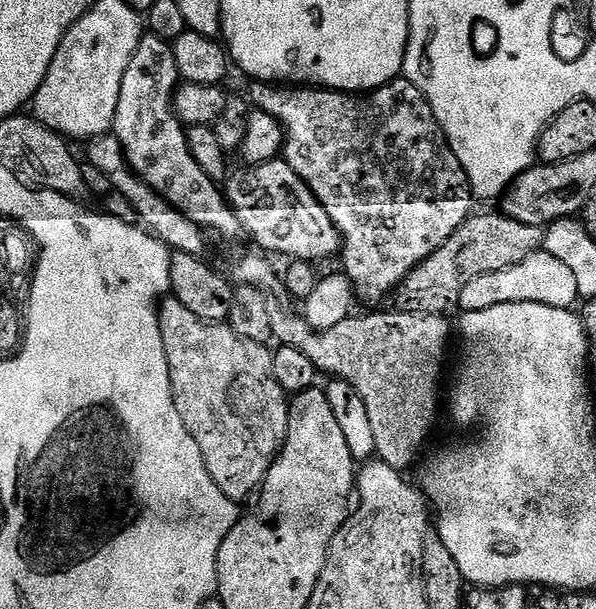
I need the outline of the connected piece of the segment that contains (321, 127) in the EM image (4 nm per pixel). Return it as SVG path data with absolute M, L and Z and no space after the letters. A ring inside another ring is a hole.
M398 77L368 93L298 89L264 81L252 86L252 106L280 119L285 129L284 162L299 173L327 209L327 217L335 221L343 240L339 252L339 259L345 262L343 274L353 280L360 302L381 303L388 295L390 298L404 279L474 214L475 196L467 173L459 165L459 157L455 157L427 97L410 79Z

